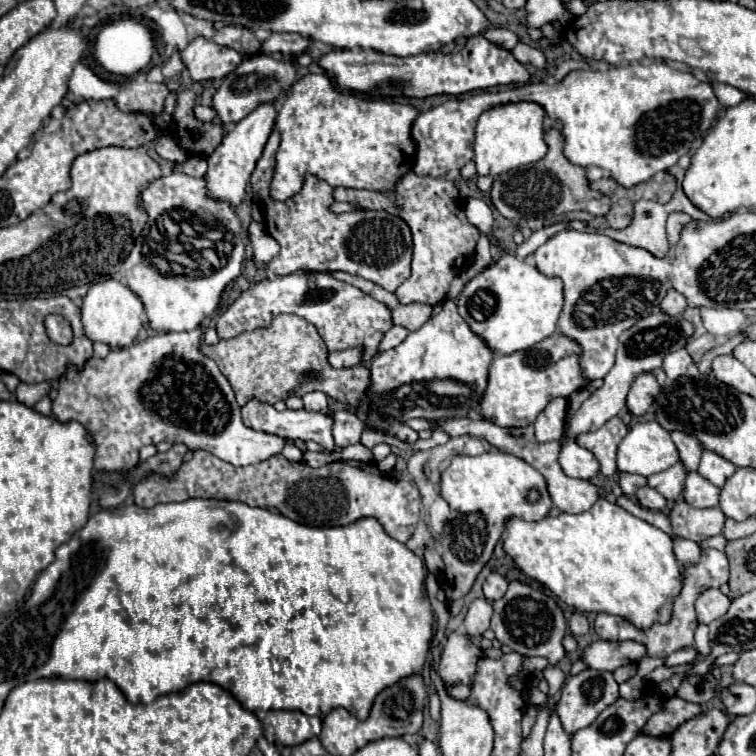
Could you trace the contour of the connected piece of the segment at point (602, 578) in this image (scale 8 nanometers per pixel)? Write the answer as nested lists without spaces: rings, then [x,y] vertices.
[[[602,496],[582,514],[546,516],[538,522],[510,518],[504,550],[524,574],[548,586],[568,606],[622,616],[636,628],[670,622],[672,604],[682,590],[682,572],[672,552],[672,538]]]

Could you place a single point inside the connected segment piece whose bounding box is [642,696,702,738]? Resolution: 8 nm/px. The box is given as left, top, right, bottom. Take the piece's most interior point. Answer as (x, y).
(675, 711)

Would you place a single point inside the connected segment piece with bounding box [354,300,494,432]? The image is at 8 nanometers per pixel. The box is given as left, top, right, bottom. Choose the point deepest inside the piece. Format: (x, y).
(440, 371)

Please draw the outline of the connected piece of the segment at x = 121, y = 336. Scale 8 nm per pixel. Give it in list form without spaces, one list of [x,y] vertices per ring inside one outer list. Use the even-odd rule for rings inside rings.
[[[112,278],[90,286],[80,310],[82,310],[82,326],[84,326],[86,336],[92,342],[104,342],[110,348],[126,348],[126,346],[134,344],[134,340],[142,328],[144,306],[142,306],[140,298],[128,286],[124,286]]]

